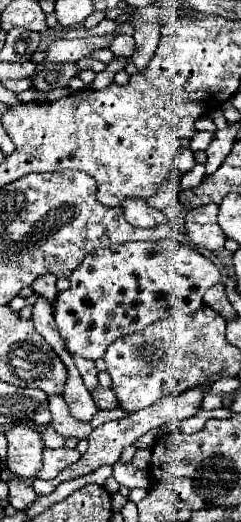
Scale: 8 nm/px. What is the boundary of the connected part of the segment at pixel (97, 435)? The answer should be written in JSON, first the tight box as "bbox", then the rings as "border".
{"bbox":[32,382,208,494],"border":[[[208,382],[206,384],[200,384],[198,388],[192,388],[192,390],[186,390],[184,394],[176,394],[176,396],[166,396],[166,398],[162,398],[160,402],[156,402],[156,404],[152,404],[152,406],[148,406],[148,408],[142,408],[142,410],[138,410],[138,412],[134,412],[134,414],[130,414],[130,416],[126,416],[126,418],[122,418],[122,420],[114,420],[114,422],[106,422],[106,424],[102,424],[102,426],[98,426],[98,428],[94,428],[92,430],[92,434],[88,436],[88,450],[82,454],[82,458],[76,462],[76,464],[72,464],[70,468],[66,468],[66,470],[62,470],[54,480],[42,480],[42,478],[34,478],[34,482],[32,482],[32,488],[34,488],[34,492],[36,494],[50,494],[60,482],[64,482],[64,480],[72,480],[72,478],[78,478],[78,476],[86,476],[86,474],[90,474],[92,470],[96,470],[98,466],[104,466],[104,464],[116,464],[118,462],[118,458],[120,458],[120,454],[122,454],[122,450],[126,448],[126,446],[130,446],[136,438],[140,438],[142,434],[146,434],[148,430],[152,430],[152,428],[158,428],[158,426],[162,426],[162,424],[168,424],[168,422],[172,422],[172,420],[184,420],[184,418],[190,418],[190,416],[194,416],[198,410],[200,410],[200,404],[202,404],[202,398],[204,398],[204,390],[208,388]]]}

